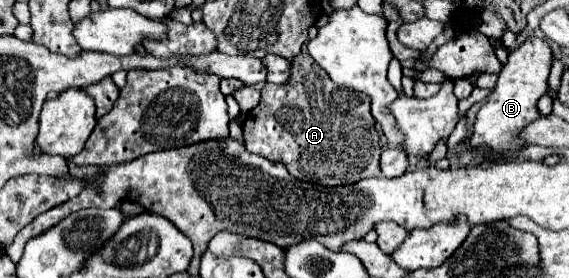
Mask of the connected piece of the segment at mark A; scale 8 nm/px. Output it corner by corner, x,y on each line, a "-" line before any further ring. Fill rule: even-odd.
308,53
292,59
292,75
286,85
266,83
262,99
244,123
244,145
270,161
282,161
290,175
326,187
358,183
366,177
380,177
380,137
372,135
374,117
368,95
338,87
312,63

